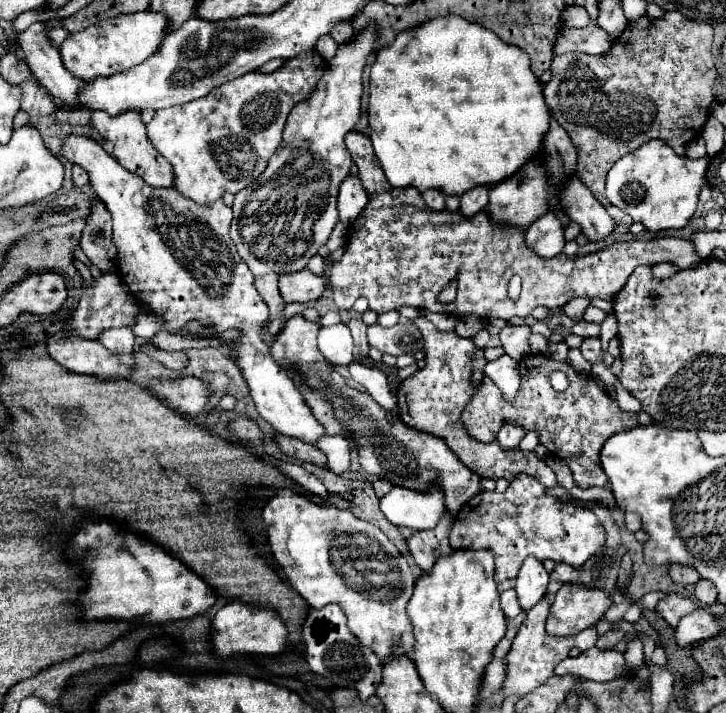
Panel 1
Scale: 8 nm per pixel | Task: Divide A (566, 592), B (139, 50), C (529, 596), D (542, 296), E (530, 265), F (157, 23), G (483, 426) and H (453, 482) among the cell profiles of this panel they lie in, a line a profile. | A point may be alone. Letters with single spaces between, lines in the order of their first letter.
A
B F
C
D E
G
H

